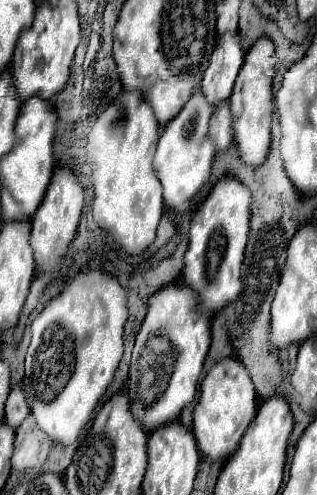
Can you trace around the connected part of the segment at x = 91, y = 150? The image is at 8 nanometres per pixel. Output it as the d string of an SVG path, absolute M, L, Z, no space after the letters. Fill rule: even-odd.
M124 91L118 95L116 103L98 117L86 145L88 159L94 165L94 221L132 255L142 253L154 241L156 227L164 211L162 187L156 171L152 169L158 137L158 121L152 107L142 99L142 93Z

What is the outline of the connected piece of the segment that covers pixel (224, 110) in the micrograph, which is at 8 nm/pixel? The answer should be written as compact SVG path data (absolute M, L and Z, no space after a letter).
M216 103L210 119L210 137L214 139L218 151L226 151L232 145L232 113L228 103Z

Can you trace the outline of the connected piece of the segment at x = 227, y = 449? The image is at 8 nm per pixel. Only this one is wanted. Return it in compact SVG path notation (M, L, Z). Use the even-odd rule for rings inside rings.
M232 357L218 361L202 381L200 399L194 409L192 433L196 437L200 453L210 459L228 459L236 451L254 415L256 415L256 391L246 367Z

